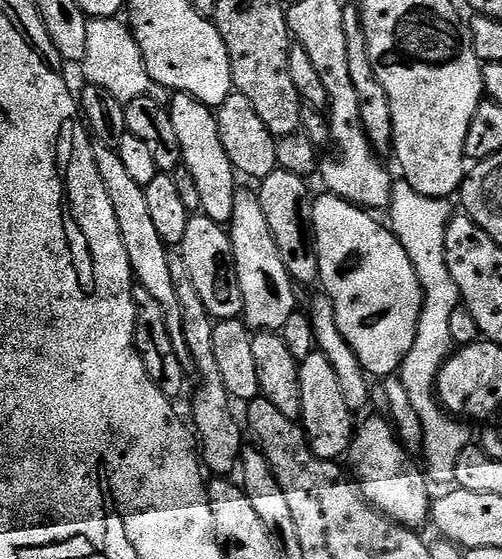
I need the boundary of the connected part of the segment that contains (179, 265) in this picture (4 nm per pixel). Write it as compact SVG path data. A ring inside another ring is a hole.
M169 252L169 271L173 271L173 283L177 287L177 295L181 299L185 343L189 347L191 365L199 372L199 377L203 380L199 385L199 390L195 393L195 406L191 409L192 415L195 416L193 429L197 434L201 461L208 474L231 475L234 469L236 472L240 468L245 448L245 442L243 442L245 433L240 422L238 425L234 415L231 414L233 398L227 394L225 383L221 383L221 370L217 368L217 358L213 352L213 331L216 322L205 311L205 303L201 303L201 295L197 295L197 287L193 287L193 279L189 279L189 271L183 262L182 252Z

